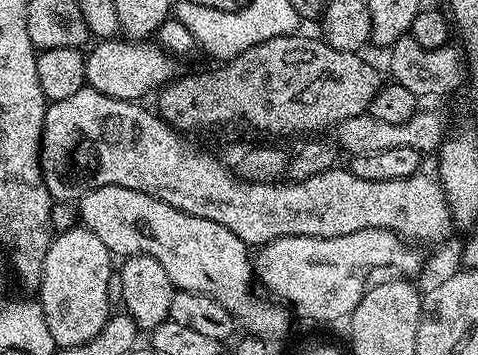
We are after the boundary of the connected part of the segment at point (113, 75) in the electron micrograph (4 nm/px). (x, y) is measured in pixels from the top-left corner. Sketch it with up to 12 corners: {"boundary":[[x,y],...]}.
{"boundary":[[125,37],[85,52],[86,86],[145,100],[179,74],[154,41]]}

